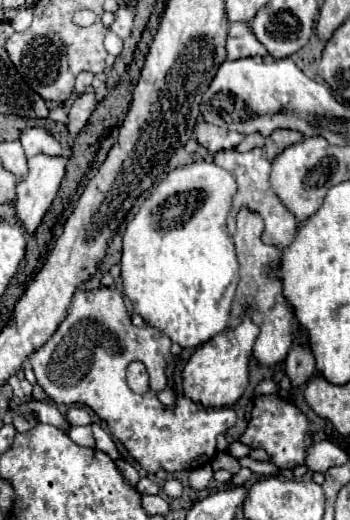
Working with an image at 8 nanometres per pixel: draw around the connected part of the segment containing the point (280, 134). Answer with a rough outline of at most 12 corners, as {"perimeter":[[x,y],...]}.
{"perimeter":[[278,129],[266,139],[266,159],[274,161],[288,145],[304,139],[302,133]]}

